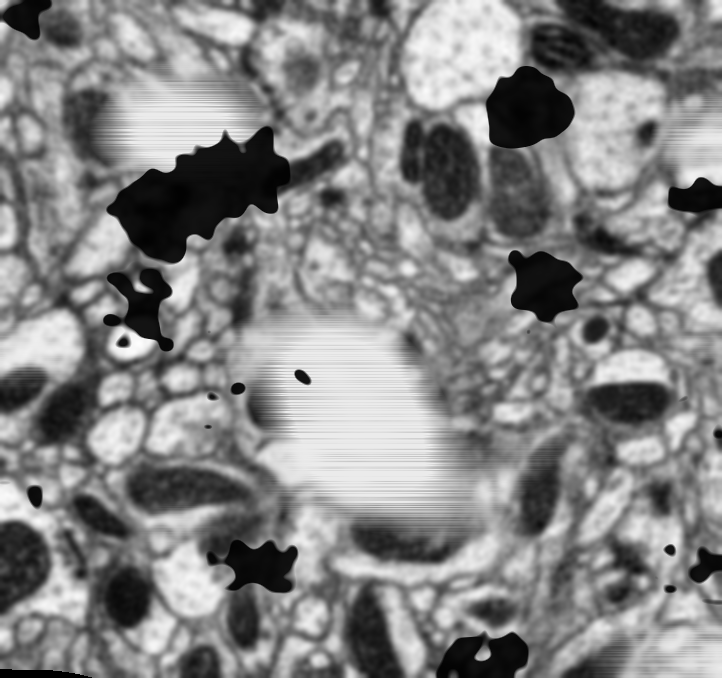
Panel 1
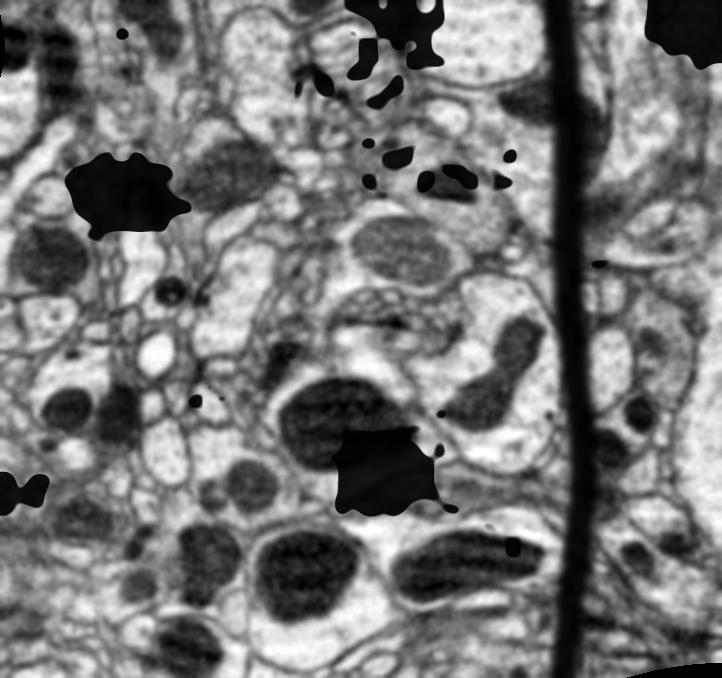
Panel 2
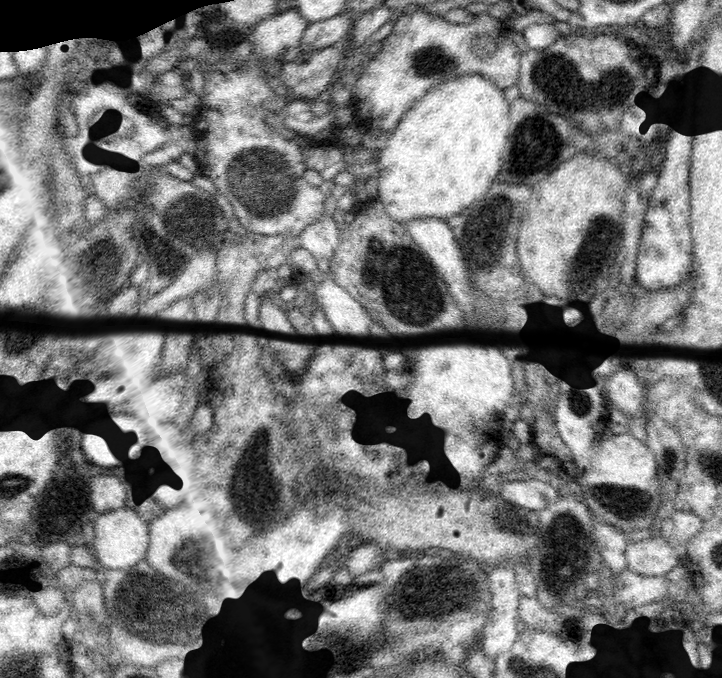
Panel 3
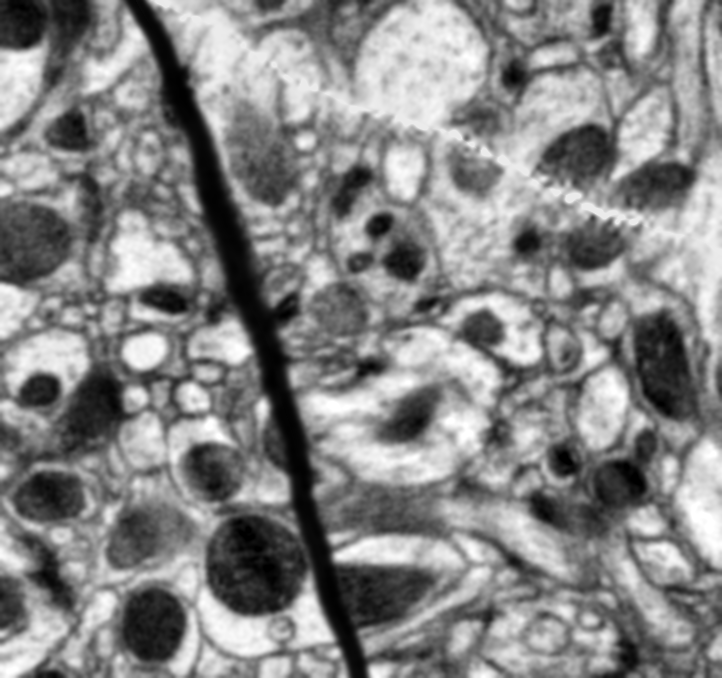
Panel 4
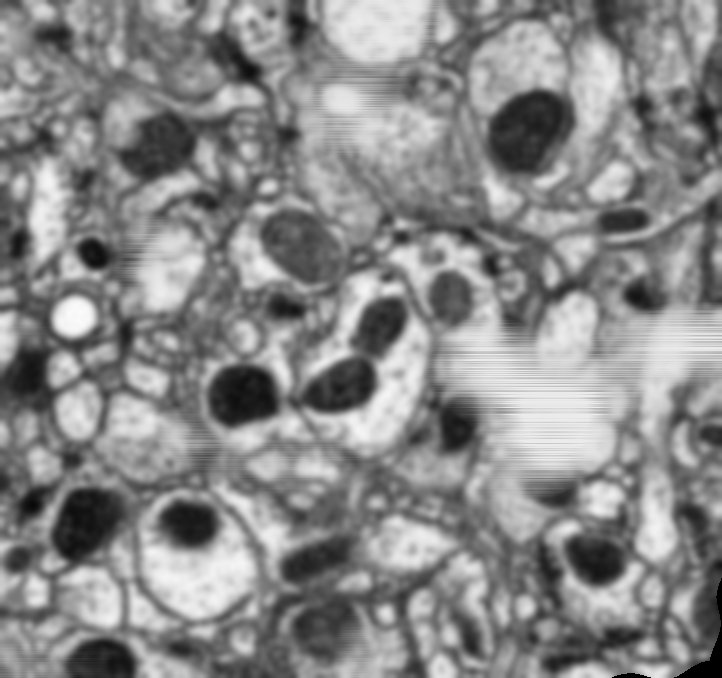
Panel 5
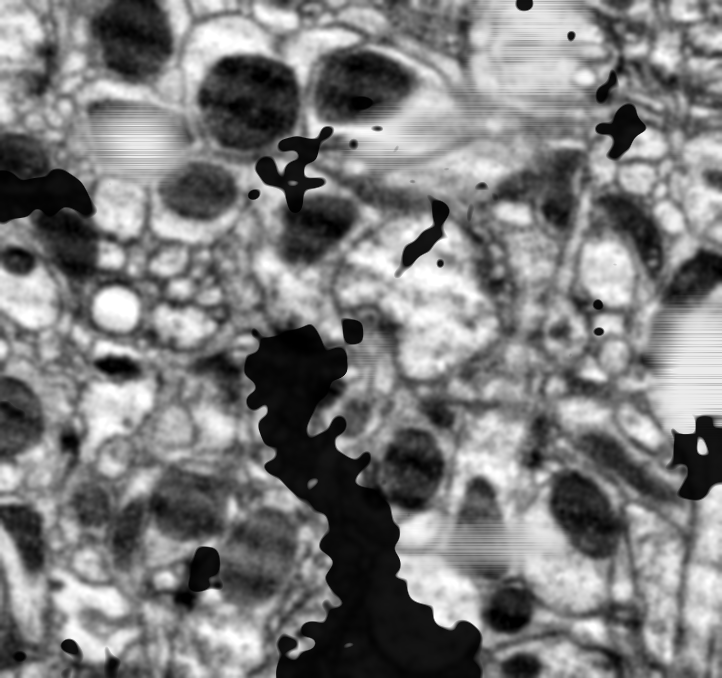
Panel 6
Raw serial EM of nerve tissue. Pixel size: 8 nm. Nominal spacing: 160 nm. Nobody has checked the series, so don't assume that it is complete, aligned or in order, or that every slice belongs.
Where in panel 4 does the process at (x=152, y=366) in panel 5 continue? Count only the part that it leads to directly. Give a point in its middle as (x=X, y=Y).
(x=191, y=398)

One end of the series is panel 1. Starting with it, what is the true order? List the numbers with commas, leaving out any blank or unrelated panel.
1, 3, 6, 4, 2, 5

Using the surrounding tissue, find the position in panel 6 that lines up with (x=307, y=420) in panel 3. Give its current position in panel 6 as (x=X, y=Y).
(x=300, y=284)

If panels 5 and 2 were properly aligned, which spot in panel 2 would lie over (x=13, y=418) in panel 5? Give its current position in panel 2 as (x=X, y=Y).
(x=112, y=449)

